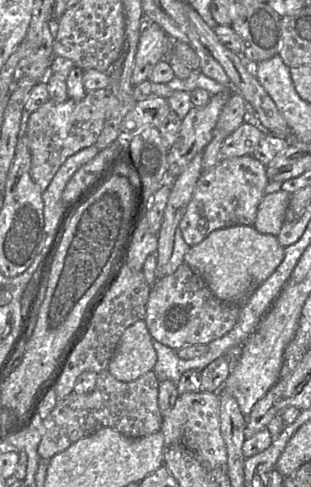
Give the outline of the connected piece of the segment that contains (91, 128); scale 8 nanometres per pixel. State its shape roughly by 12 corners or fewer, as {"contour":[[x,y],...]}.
{"contour":[[107,88],[31,113],[30,174],[41,191],[95,144],[121,105]]}

